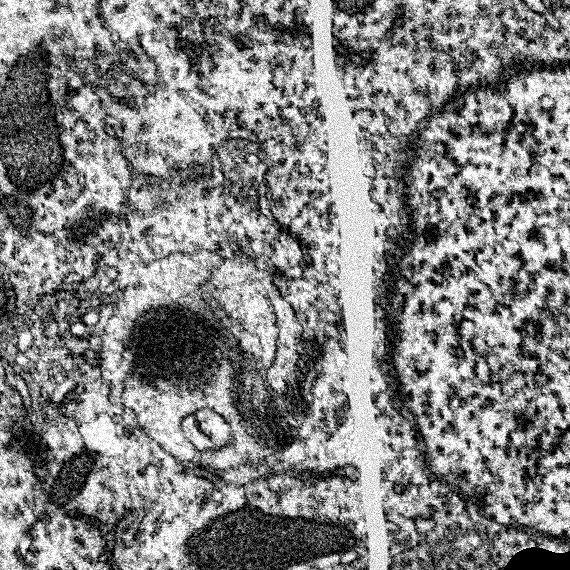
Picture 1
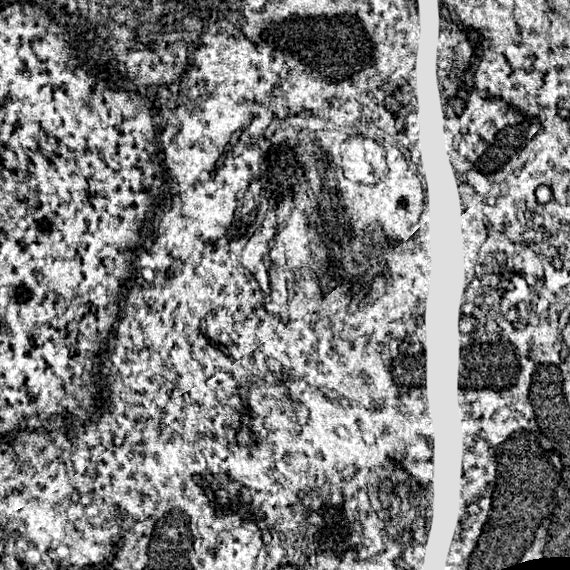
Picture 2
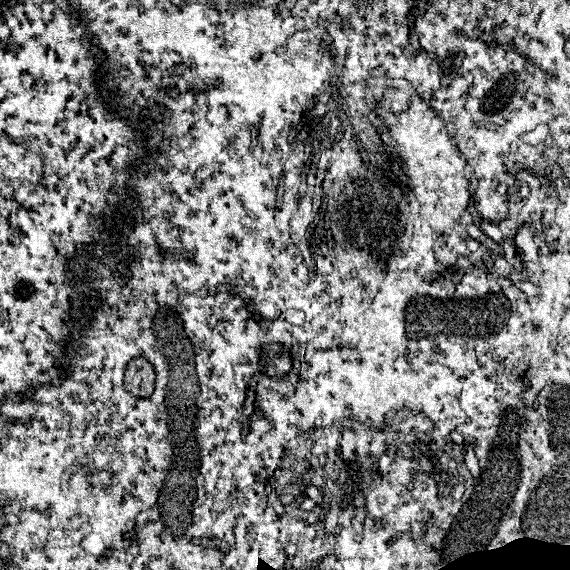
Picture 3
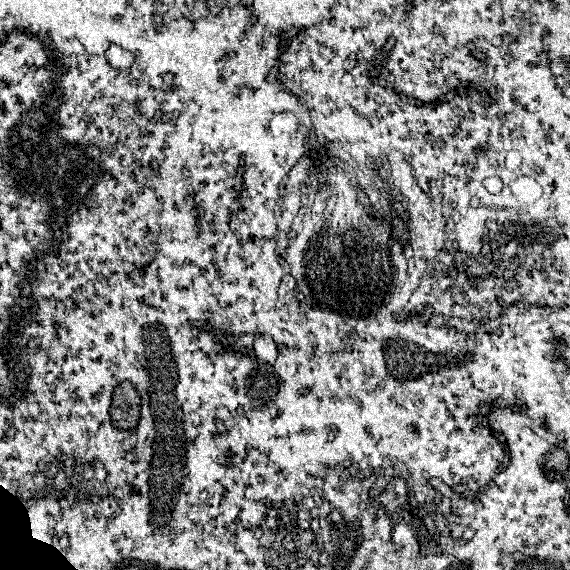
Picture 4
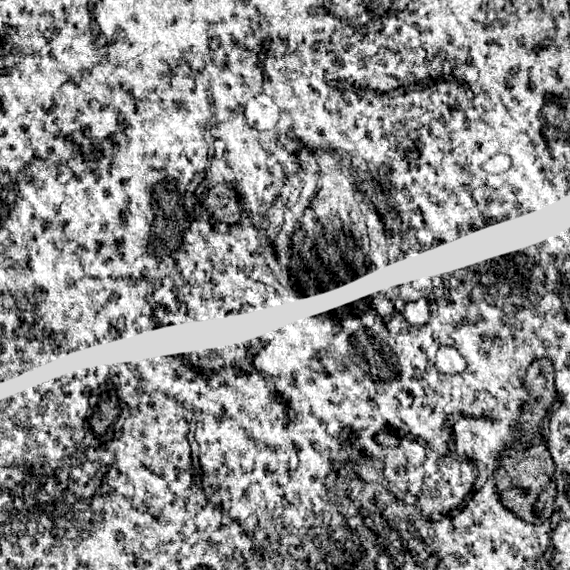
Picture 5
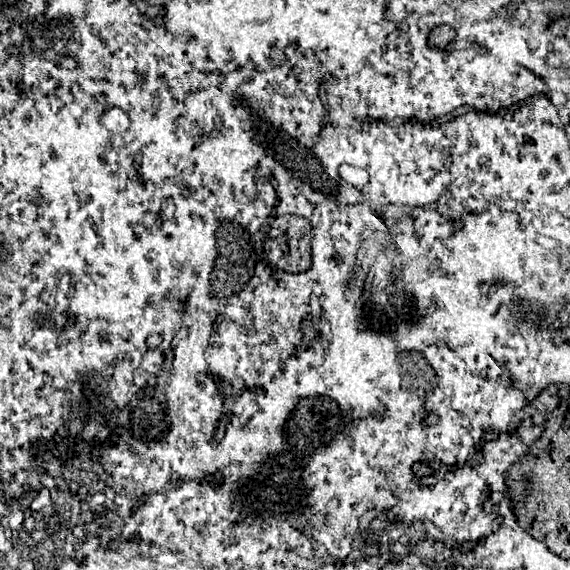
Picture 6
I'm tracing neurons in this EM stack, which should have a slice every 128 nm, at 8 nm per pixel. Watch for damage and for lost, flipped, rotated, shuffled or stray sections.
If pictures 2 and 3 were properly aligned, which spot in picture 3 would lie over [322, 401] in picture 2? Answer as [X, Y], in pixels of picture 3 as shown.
[341, 357]

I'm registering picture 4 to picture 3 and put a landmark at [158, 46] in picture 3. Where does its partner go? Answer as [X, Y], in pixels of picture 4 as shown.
[148, 70]

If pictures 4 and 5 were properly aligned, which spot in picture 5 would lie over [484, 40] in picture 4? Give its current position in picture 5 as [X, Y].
[464, 33]

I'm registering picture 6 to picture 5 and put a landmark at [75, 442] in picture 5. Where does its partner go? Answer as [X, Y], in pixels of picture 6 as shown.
[117, 449]

